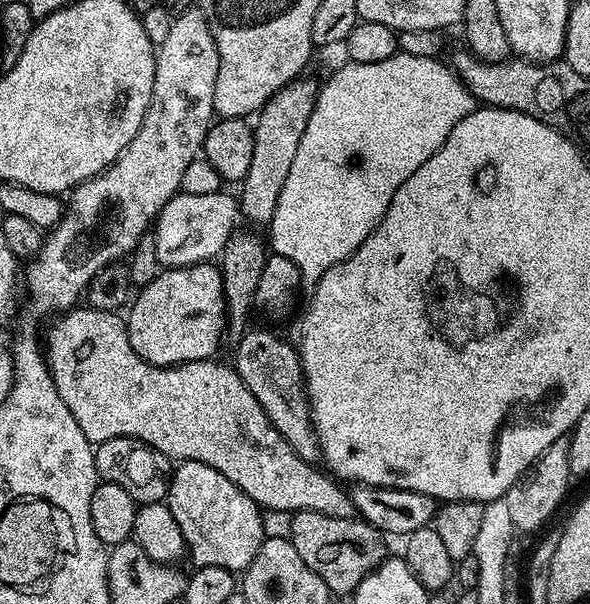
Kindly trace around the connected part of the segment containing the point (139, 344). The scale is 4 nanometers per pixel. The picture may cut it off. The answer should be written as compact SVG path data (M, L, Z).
M214 263L190 264L184 268L160 271L137 293L139 297L130 301L131 313L125 316L125 323L129 342L141 359L158 368L172 368L174 364L210 360L216 355L214 352L218 350L219 343L225 340L226 308L223 305L223 273Z

